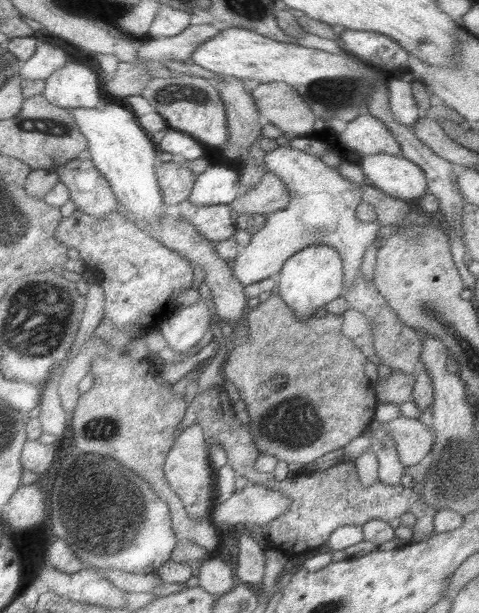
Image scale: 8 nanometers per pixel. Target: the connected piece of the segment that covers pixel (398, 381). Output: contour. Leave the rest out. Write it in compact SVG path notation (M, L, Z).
M391 372L387 380L377 380L373 382L375 388L375 398L379 404L403 404L409 402L413 396L417 376L413 374L403 374L403 372Z

